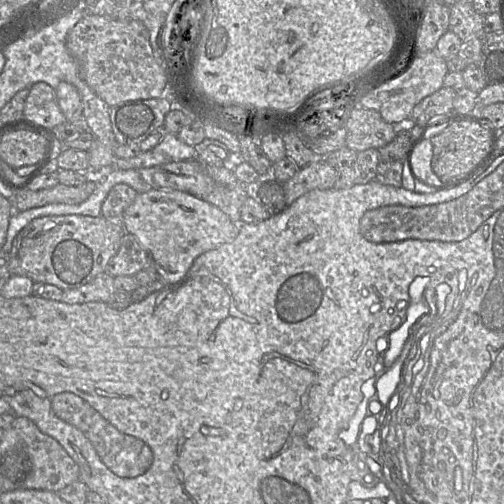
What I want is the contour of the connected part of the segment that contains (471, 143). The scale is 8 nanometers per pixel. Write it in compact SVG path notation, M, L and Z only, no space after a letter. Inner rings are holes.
M459 121L450 124L445 130L430 138L433 146L432 170L447 187L476 170L481 170L487 163L493 135L472 121Z

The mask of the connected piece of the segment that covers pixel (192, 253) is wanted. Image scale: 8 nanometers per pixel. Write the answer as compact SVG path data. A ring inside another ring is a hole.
M157 190L138 193L124 212L123 228L134 235L147 253L150 264L167 285L177 284L201 254L233 241L239 233L234 223L218 207L190 193L178 190Z

